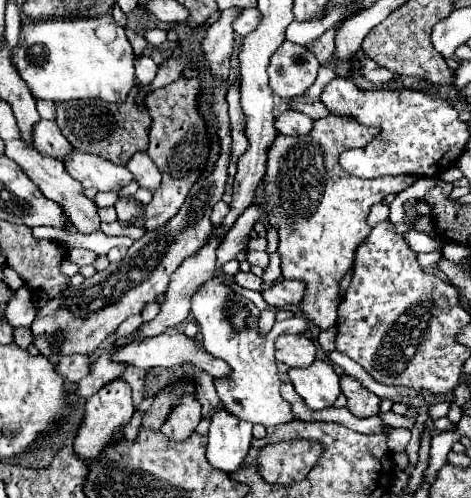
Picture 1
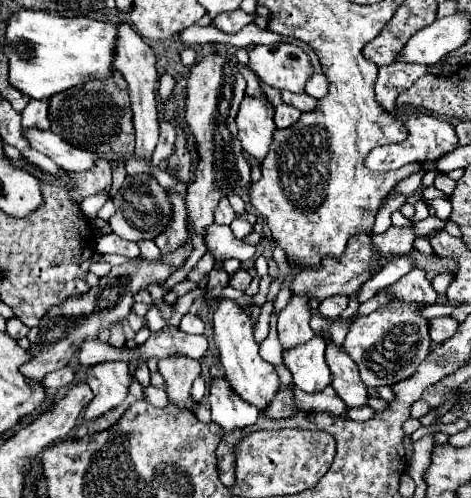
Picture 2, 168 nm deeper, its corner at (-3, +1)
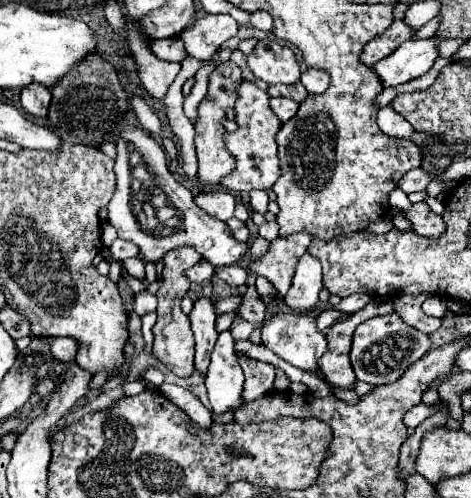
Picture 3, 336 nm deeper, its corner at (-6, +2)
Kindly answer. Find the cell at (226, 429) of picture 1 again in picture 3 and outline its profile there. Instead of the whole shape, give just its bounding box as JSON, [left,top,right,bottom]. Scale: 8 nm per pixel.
[205,332,245,414]

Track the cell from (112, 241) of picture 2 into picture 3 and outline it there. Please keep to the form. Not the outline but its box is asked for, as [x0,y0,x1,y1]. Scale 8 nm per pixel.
[111,238,139,260]

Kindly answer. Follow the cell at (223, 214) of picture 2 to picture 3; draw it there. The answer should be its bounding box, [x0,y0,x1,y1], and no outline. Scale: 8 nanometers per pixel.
[195,192,235,222]

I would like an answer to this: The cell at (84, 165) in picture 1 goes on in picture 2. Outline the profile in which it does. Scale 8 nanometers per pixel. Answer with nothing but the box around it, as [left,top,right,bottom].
[24,129,96,171]

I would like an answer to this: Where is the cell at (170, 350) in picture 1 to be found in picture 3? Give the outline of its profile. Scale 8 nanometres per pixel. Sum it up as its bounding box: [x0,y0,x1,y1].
[47,338,79,362]

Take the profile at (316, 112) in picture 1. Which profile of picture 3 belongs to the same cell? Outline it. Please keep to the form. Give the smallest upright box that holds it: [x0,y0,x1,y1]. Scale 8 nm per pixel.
[267,82,309,102]

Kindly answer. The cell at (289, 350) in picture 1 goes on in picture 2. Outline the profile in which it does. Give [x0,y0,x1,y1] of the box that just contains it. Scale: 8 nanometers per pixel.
[278,293,314,347]

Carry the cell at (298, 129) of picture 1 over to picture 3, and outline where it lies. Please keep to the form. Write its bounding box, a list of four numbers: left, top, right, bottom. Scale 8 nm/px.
[271,98,299,122]

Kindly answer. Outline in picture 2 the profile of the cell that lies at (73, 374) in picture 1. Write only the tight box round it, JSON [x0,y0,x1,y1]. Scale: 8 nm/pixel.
[42,367,74,391]

